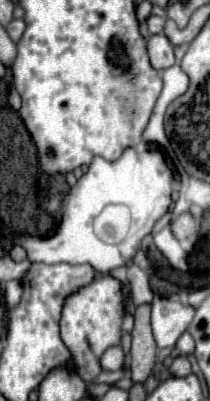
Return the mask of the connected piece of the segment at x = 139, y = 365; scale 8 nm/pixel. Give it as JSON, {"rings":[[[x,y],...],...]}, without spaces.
{"rings":[[[143,303],[135,309],[135,327],[133,327],[133,345],[131,345],[131,379],[135,383],[145,383],[149,377],[155,355],[157,355],[157,343],[153,339],[151,331],[151,305]]]}

